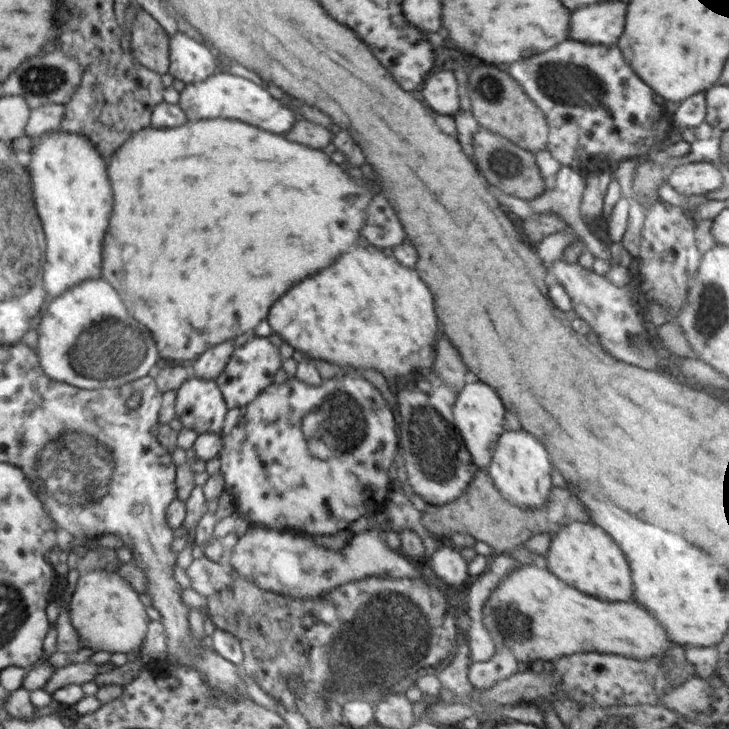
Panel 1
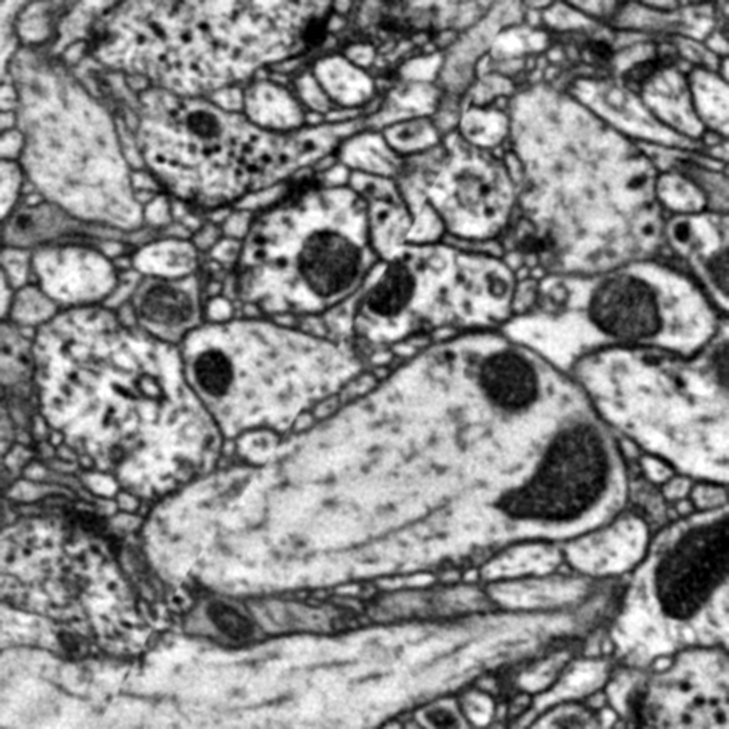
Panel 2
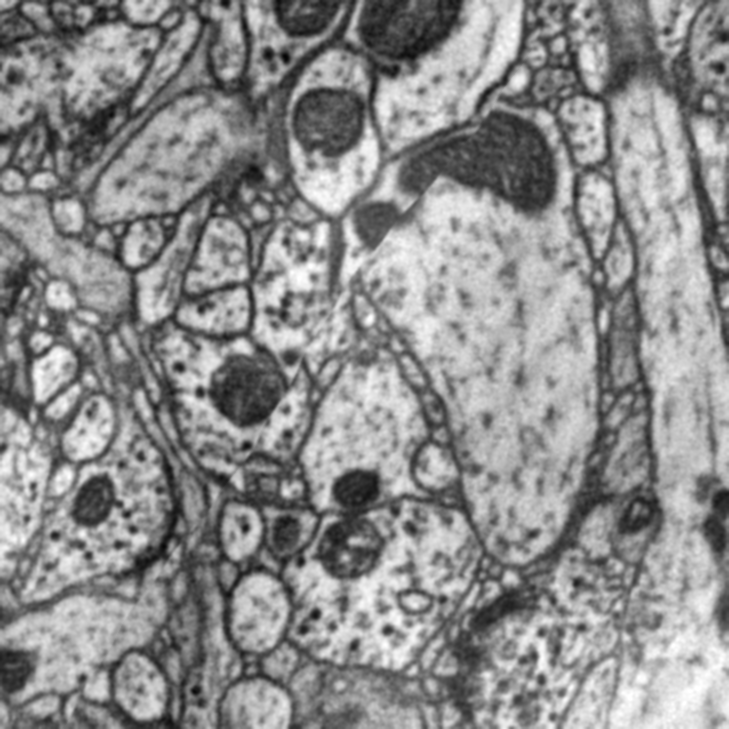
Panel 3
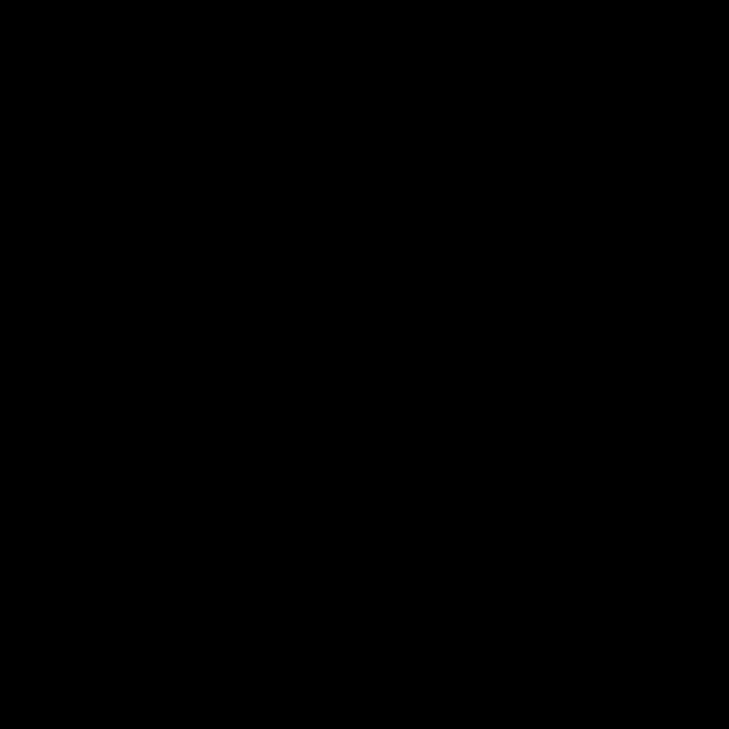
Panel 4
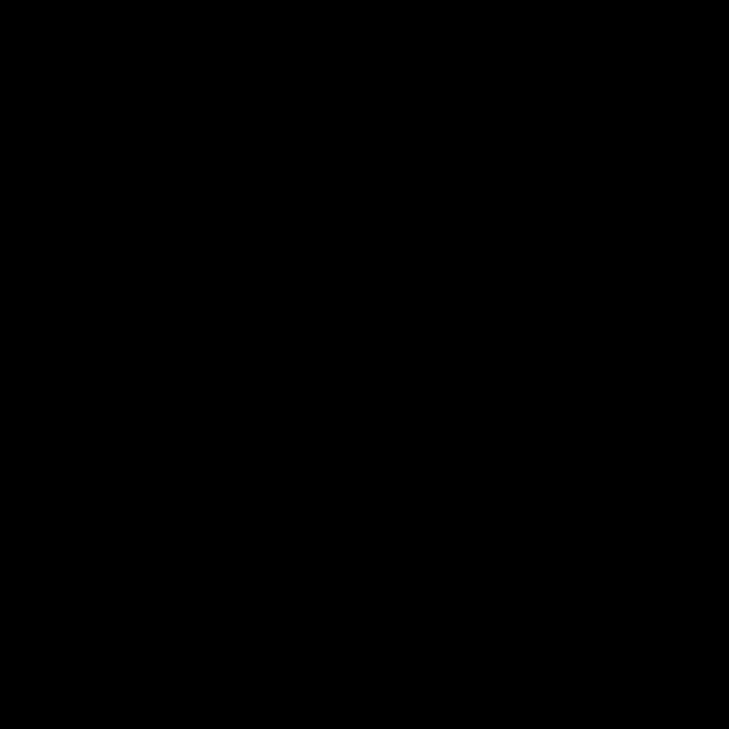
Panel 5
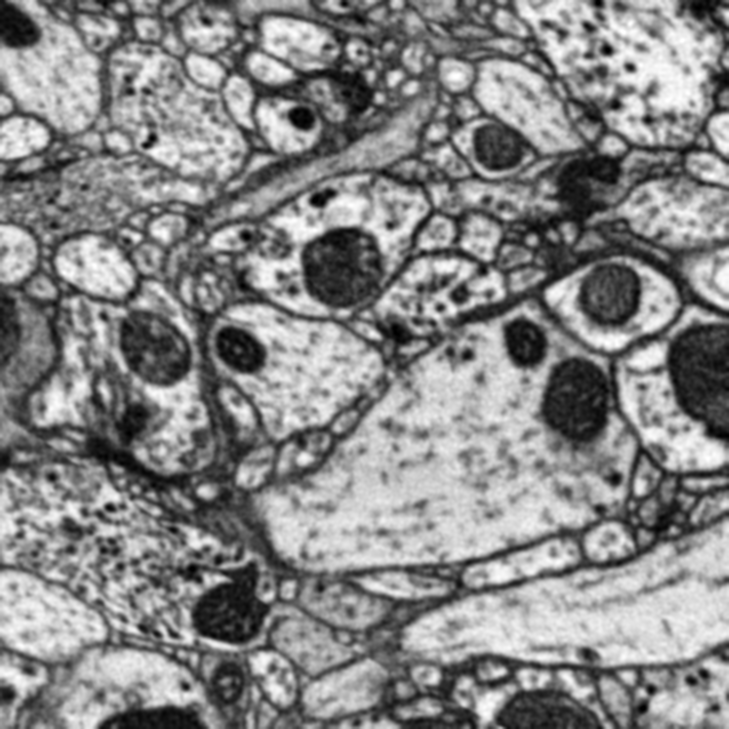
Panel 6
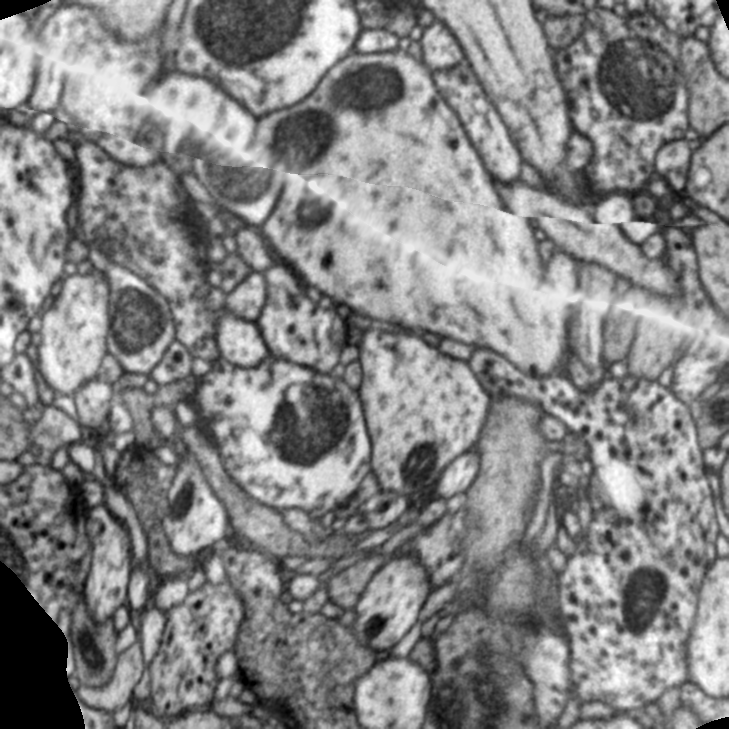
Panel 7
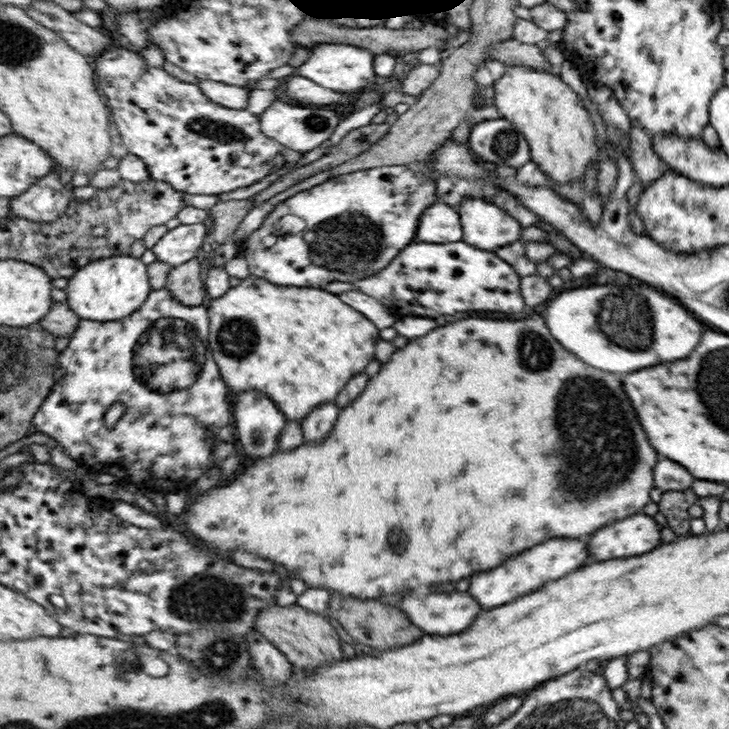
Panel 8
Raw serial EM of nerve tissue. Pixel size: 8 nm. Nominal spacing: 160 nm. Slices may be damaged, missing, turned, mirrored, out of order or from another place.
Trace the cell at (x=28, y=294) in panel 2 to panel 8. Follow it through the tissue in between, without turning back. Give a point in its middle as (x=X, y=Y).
(x=61, y=320)

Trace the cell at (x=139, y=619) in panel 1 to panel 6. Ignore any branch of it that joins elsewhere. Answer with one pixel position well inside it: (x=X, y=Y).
(x=509, y=92)

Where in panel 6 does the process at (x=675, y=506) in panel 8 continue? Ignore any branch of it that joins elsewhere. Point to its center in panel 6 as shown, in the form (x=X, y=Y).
(x=651, y=512)

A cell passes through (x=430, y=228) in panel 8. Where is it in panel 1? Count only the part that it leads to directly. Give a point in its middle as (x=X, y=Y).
(x=199, y=404)

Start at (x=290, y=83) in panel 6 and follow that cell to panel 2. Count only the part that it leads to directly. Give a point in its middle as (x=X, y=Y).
(x=308, y=88)

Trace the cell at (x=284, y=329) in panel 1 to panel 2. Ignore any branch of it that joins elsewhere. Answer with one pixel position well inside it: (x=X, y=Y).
(x=254, y=374)

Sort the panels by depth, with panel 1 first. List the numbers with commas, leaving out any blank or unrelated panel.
1, 7, 6, 8, 3, 2

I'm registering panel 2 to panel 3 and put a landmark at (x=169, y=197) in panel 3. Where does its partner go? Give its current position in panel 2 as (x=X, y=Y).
(x=531, y=150)

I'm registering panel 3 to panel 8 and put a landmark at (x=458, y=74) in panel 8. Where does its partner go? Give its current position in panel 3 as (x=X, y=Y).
(x=71, y=268)

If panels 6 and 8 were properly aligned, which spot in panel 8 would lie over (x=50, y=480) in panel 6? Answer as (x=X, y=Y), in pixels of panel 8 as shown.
(x=13, y=473)

